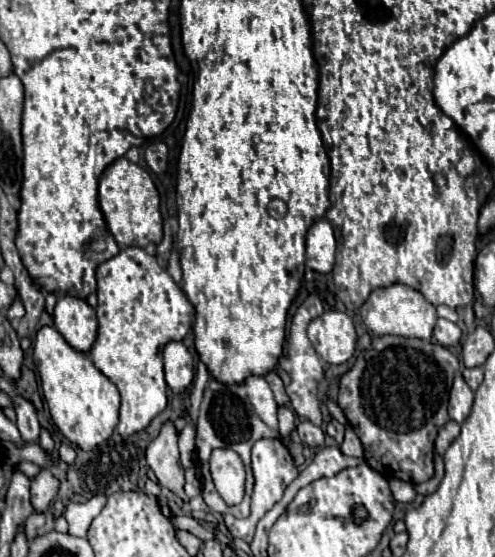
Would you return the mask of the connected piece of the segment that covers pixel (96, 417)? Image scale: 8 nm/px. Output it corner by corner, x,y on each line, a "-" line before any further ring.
43,326
35,338
33,360
41,376
41,388
51,418
71,444
83,450
93,450
93,446
113,434
119,418
119,390
95,368
87,352
79,352
69,346
53,326

